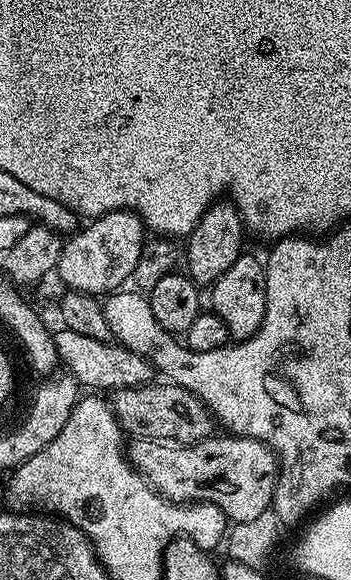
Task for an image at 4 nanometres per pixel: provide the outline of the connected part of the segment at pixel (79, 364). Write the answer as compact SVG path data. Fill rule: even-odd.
M64 326L53 333L55 350L59 350L59 358L64 371L77 379L78 385L85 390L101 390L97 388L130 388L143 386L154 379L155 369L146 356L135 354L121 344L108 340L99 342L95 338L86 338L84 334L75 334L75 330Z

